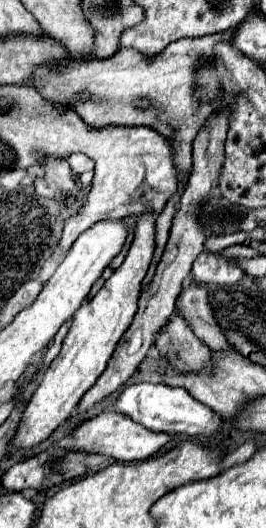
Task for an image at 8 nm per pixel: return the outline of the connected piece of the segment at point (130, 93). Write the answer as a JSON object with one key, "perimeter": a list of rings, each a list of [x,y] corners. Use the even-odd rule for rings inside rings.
{"perimeter":[[[234,31],[204,35],[196,39],[178,39],[170,43],[162,53],[146,59],[138,51],[120,49],[110,59],[78,59],[68,67],[46,67],[40,65],[34,73],[34,87],[48,101],[72,101],[74,95],[84,95],[82,101],[74,103],[74,111],[84,119],[90,129],[104,127],[136,127],[146,125],[168,137],[176,145],[176,165],[184,173],[192,167],[192,141],[204,125],[206,117],[222,103],[218,97],[212,101],[198,103],[198,67],[214,65],[214,45],[232,43]],[[144,99],[150,107],[136,107],[134,101]]]}

